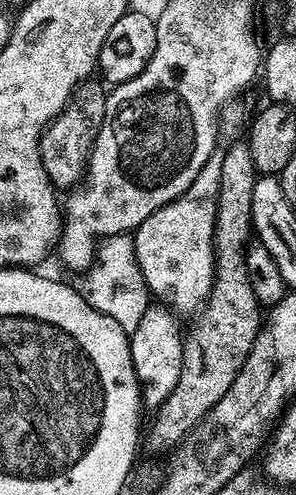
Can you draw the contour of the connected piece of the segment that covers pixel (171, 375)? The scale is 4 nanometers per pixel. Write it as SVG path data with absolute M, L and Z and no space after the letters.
M151 304L137 324L135 331L129 334L133 368L139 377L141 397L144 407L158 408L177 386L177 376L181 376L184 335L179 334L180 319L166 305Z

